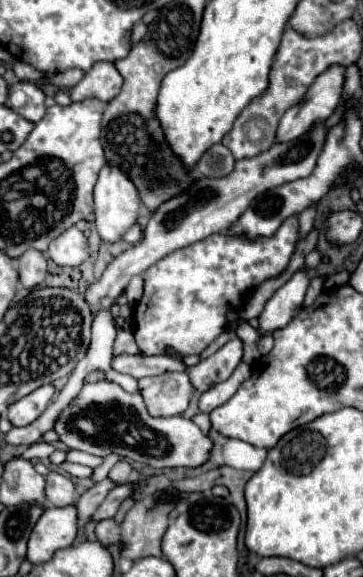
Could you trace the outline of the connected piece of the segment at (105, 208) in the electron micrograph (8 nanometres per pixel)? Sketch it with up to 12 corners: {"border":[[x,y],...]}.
{"border":[[105,163],[95,193],[95,227],[121,239],[141,209],[125,171]]}

